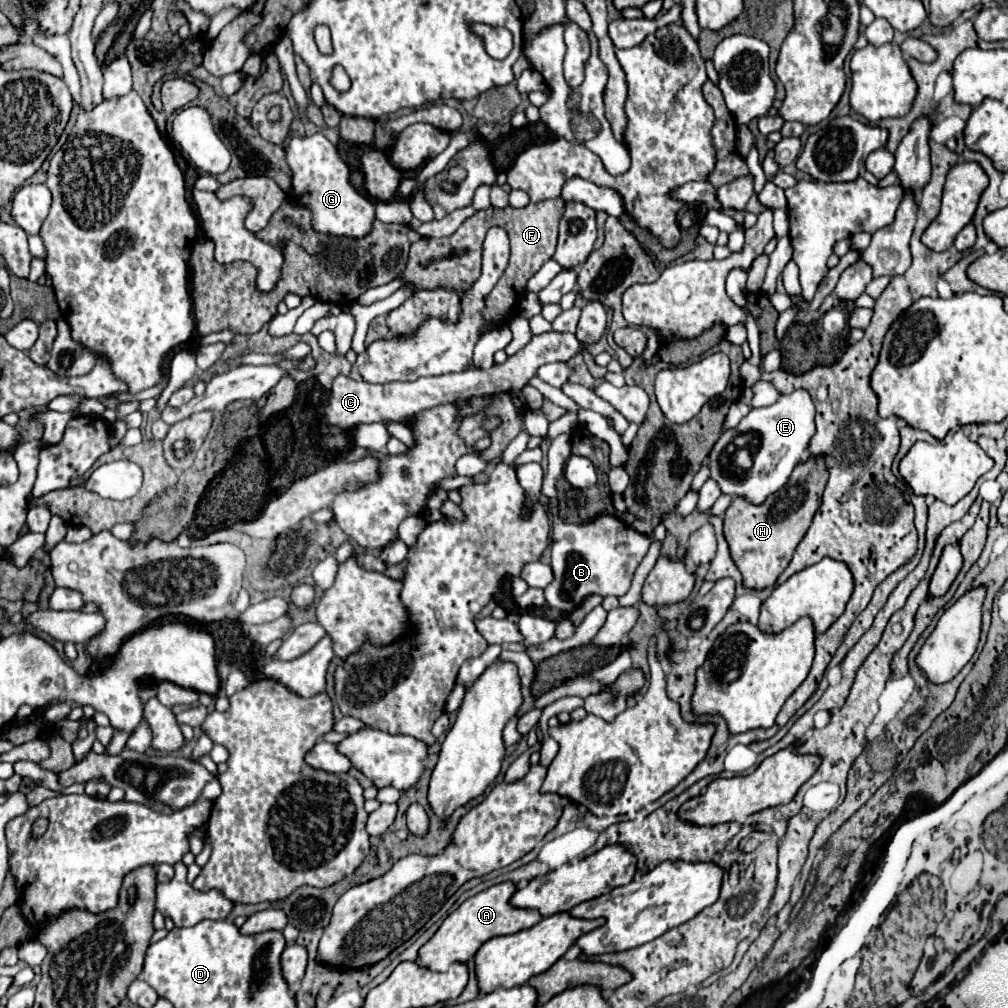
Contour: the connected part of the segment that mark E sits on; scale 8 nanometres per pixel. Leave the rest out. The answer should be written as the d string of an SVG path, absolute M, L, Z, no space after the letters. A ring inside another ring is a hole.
M794 390L792 394L780 394L780 398L772 404L772 406L764 406L764 408L752 408L736 428L726 430L720 440L714 444L712 452L710 452L710 468L712 474L710 478L714 478L722 492L730 494L730 496L744 496L748 498L752 504L762 504L766 500L766 496L770 496L772 492L776 492L778 488L782 488L788 480L788 476L792 474L792 468L802 460L802 454L810 442L810 438L814 436L814 402L810 398L810 394L806 390ZM740 434L756 434L760 444L756 448L756 452L752 454L752 468L744 470L742 476L734 476L728 474L720 462L722 450Z

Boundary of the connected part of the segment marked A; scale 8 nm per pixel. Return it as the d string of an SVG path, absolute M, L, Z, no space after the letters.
M502 882L496 886L490 886L482 890L480 894L468 898L462 902L436 930L436 934L420 948L418 954L418 964L430 970L446 972L452 962L468 962L478 948L494 938L494 936L504 936L504 934L514 934L526 928L532 928L542 920L542 914L538 910L528 910L528 908L516 908L510 904L510 898L516 892L514 882Z

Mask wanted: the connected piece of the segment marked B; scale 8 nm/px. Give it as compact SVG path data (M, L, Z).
M560 434L552 440L548 450L548 472L544 476L542 492L550 498L550 516L554 522L552 528L552 570L554 582L544 588L546 604L550 608L558 608L562 612L572 612L582 604L584 598L598 594L598 596L624 596L632 584L634 572L642 558L648 552L652 542L652 534L640 534L632 526L624 524L612 514L600 514L586 524L568 524L558 518L558 502L556 502L556 480L562 474L564 460L570 458L570 436Z

